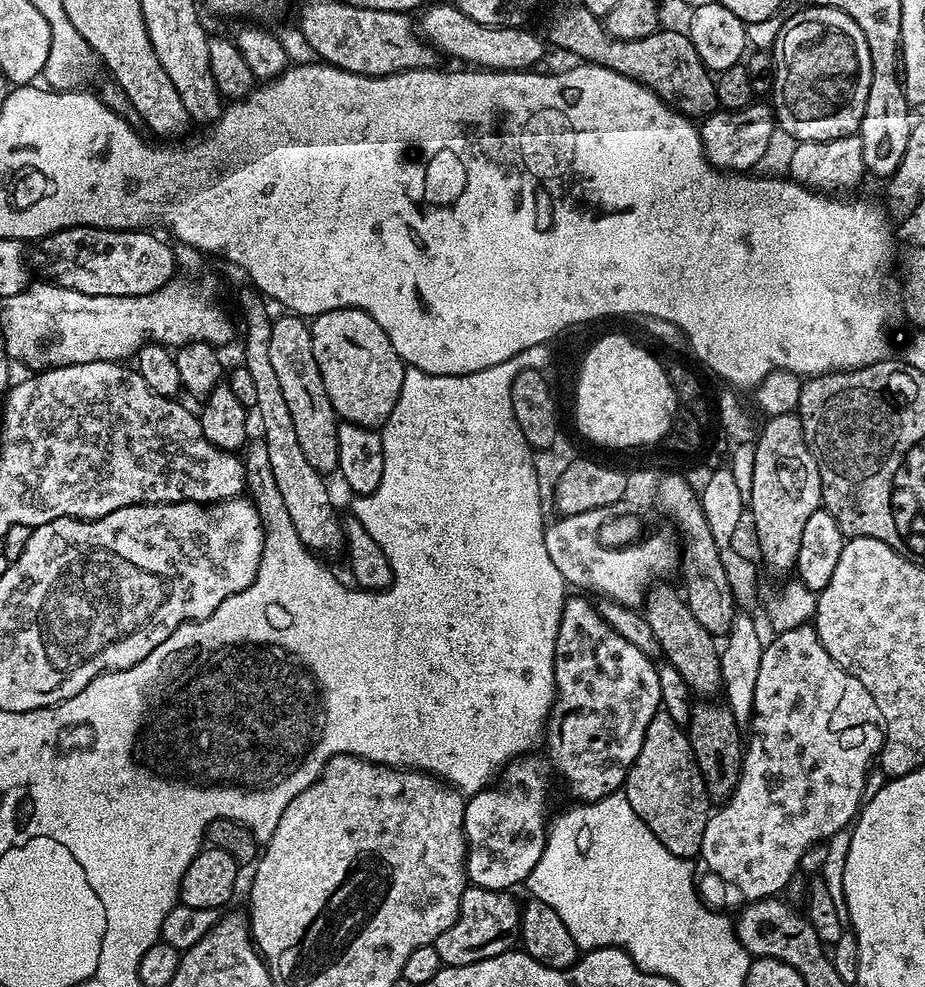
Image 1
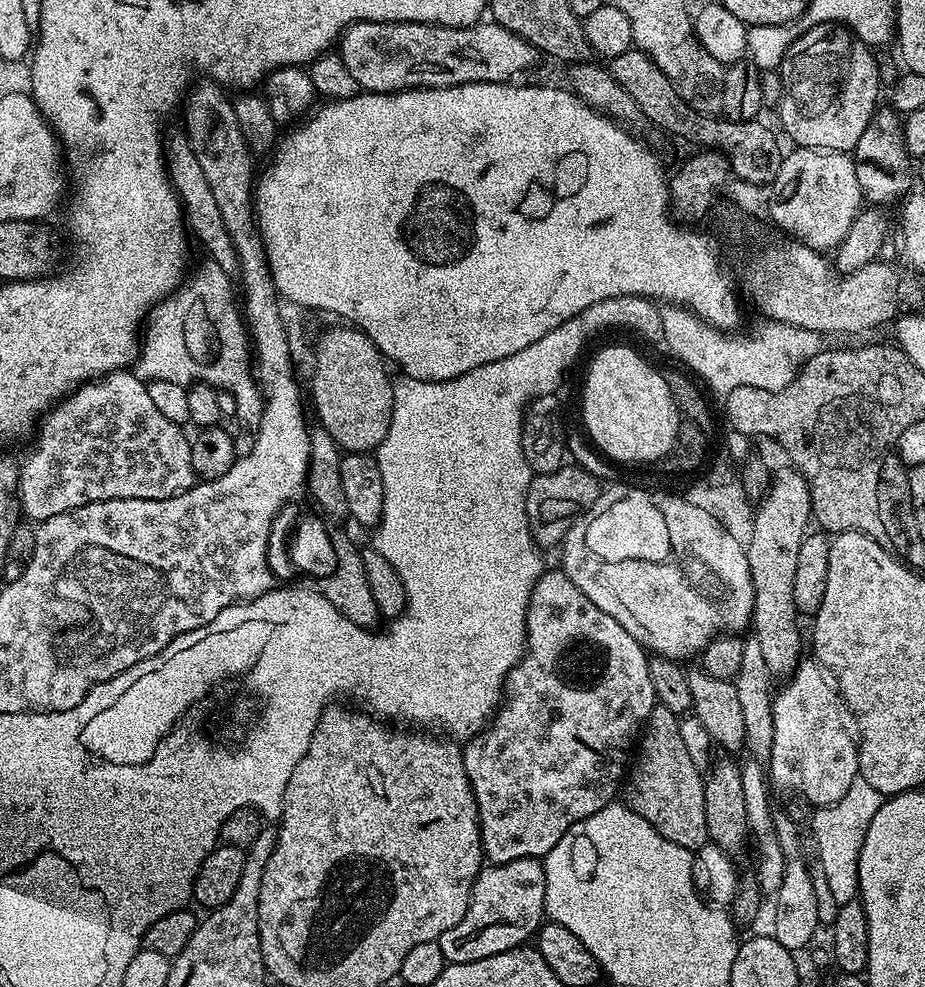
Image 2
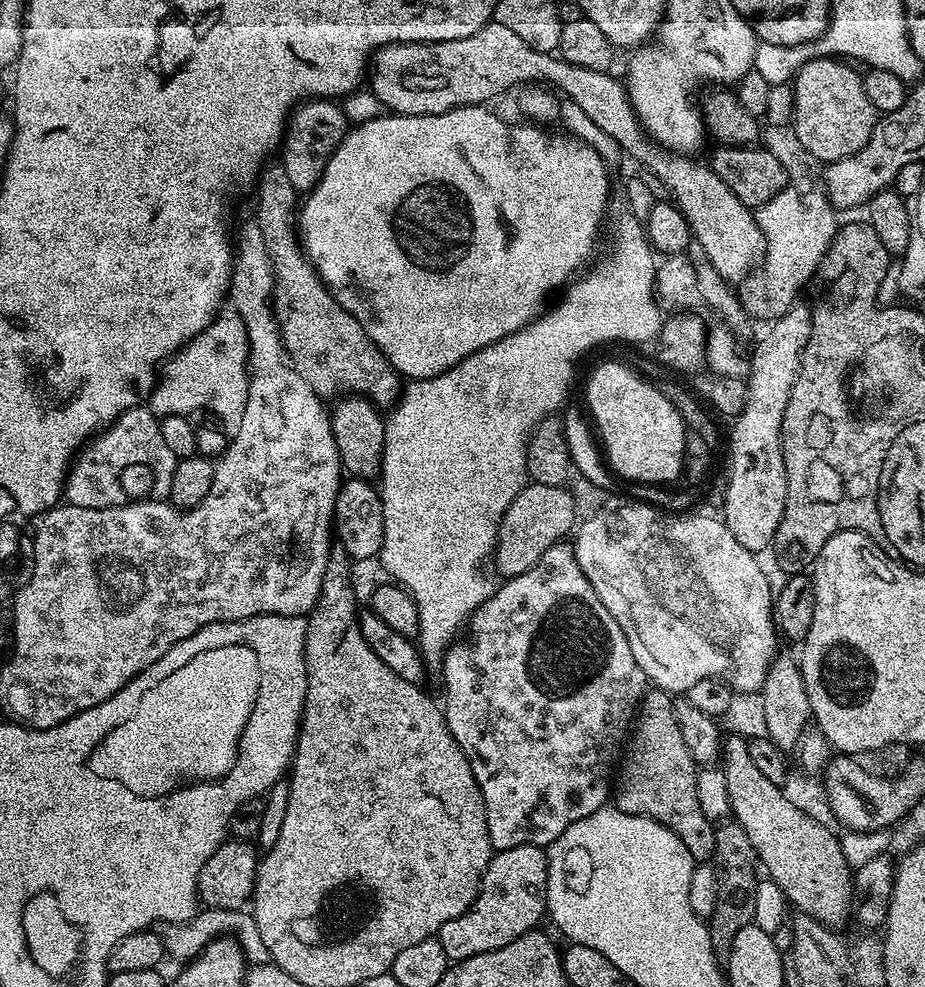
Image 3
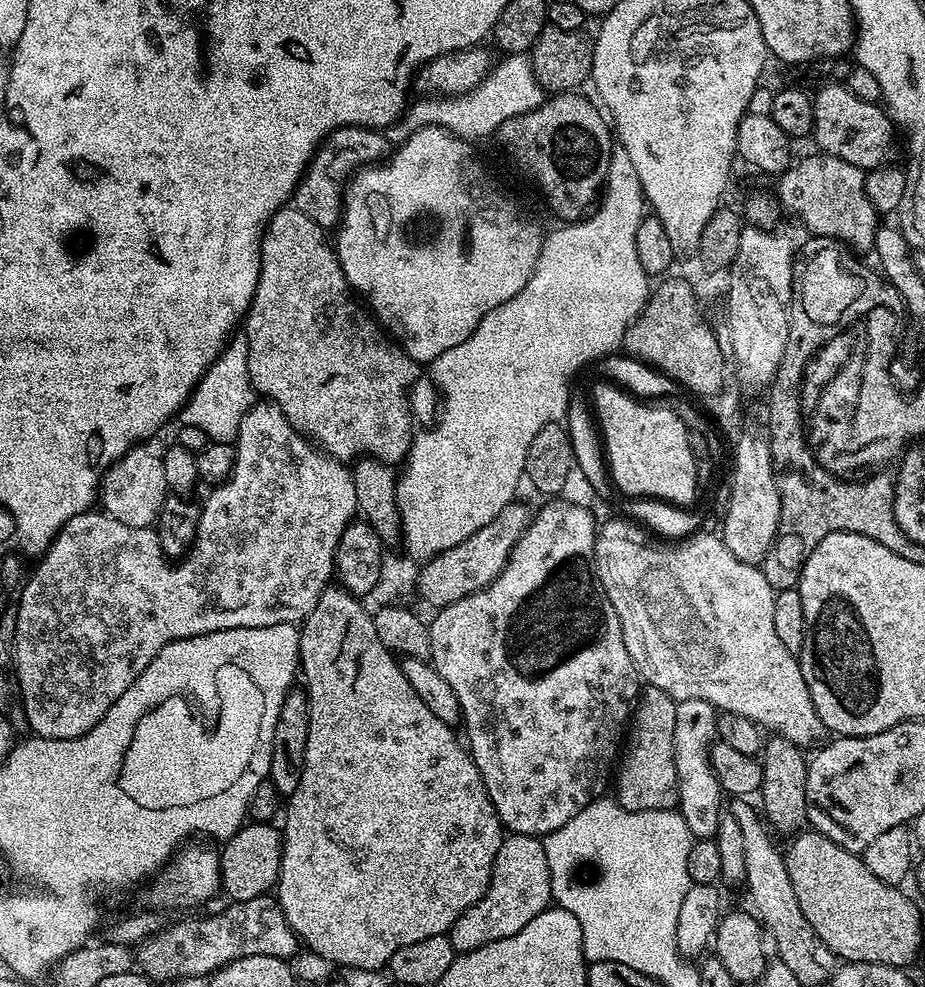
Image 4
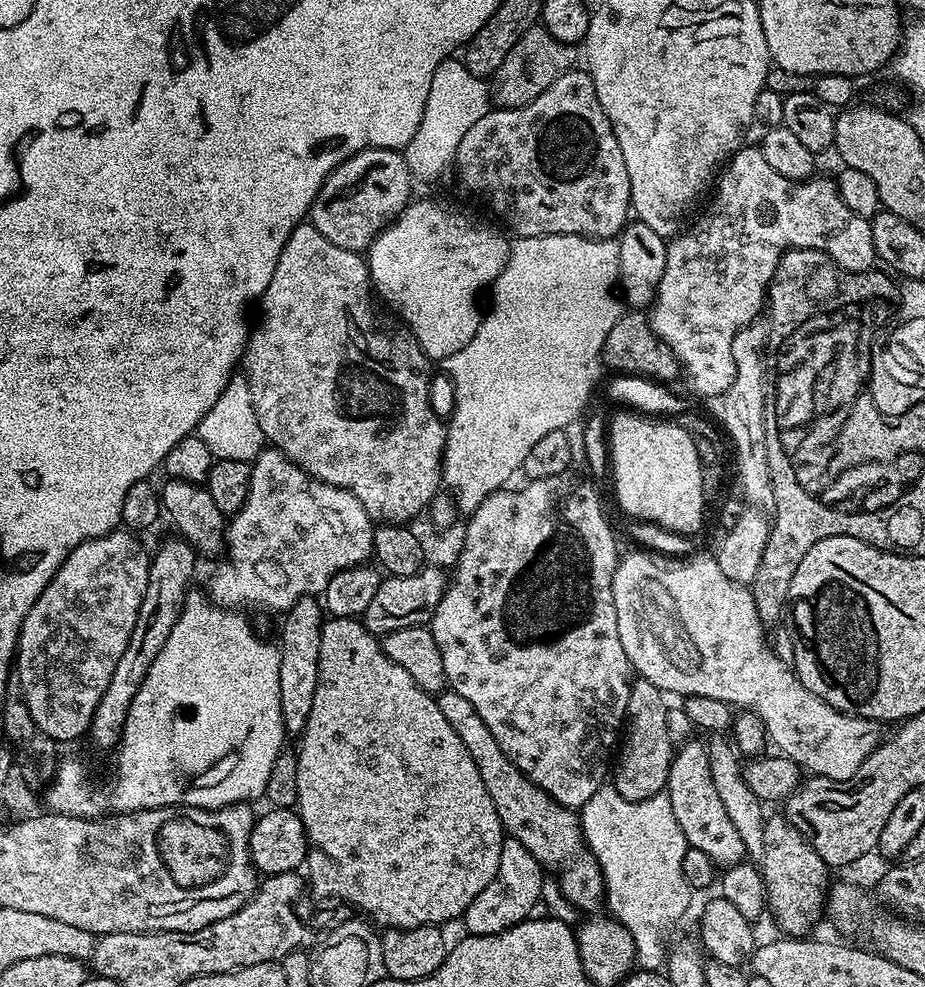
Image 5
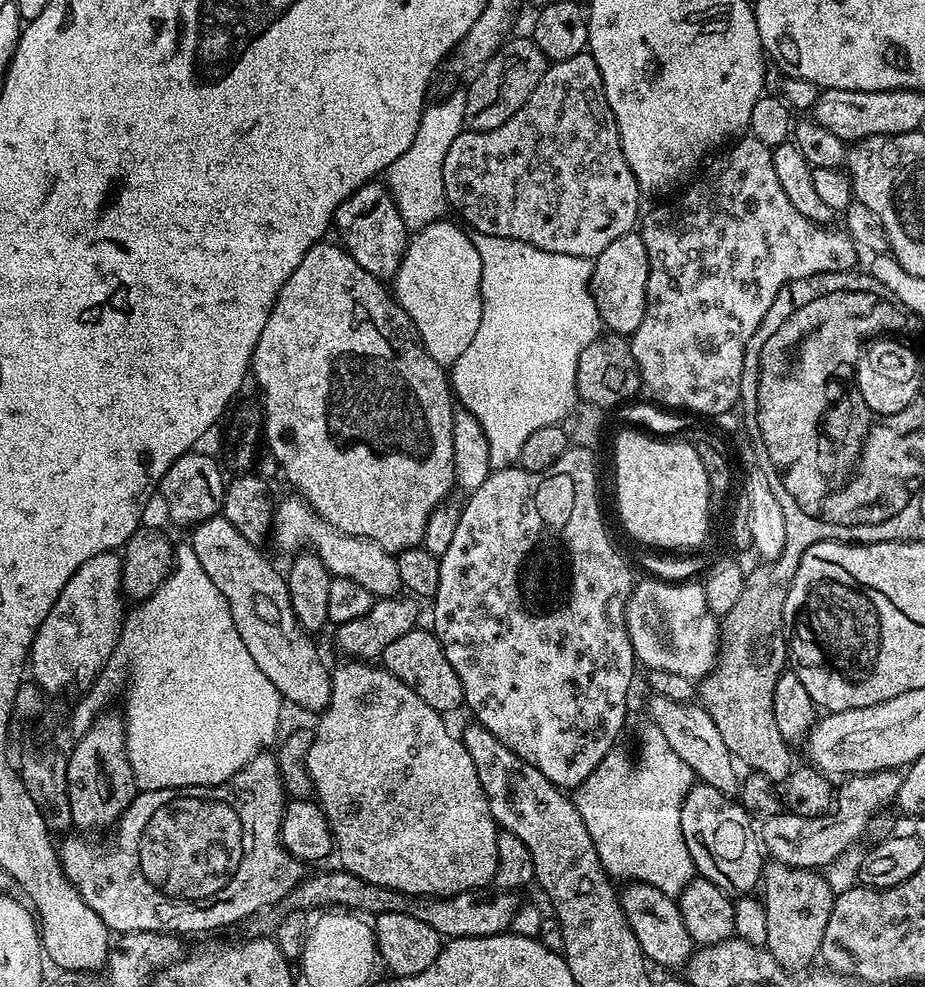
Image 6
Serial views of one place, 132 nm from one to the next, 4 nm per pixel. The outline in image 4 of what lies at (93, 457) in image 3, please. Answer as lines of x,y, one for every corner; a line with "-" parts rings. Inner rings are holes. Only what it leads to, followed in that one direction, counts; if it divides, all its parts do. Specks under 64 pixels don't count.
137,446
108,467
98,493
98,504
107,515
122,522
122,526
152,528
160,517
160,511
168,495
170,489
166,482
163,459
157,453
155,456
148,446

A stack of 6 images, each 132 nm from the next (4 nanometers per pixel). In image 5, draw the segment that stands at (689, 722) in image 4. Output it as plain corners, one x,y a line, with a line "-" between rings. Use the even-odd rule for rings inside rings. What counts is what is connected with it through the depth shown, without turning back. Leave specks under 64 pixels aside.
684,744
675,749
666,791
674,818
678,826
682,826
682,834
688,839
689,848
702,850
702,854
713,860
720,870
733,867
745,859
742,837
738,835
738,830
734,830
734,822
730,822
722,807
722,798
718,795
718,786
714,786
710,770
710,758
703,747

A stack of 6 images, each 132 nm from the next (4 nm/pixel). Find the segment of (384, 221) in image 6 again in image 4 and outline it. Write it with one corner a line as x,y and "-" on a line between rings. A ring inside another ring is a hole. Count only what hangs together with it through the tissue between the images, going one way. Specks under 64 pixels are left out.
358,124
333,130
312,155
308,171
295,190
294,207
302,210
302,214
306,214
306,218
313,220
319,228
335,229
342,219
344,189
349,179
360,169
375,166
389,155
390,147
384,135
383,131
361,128

